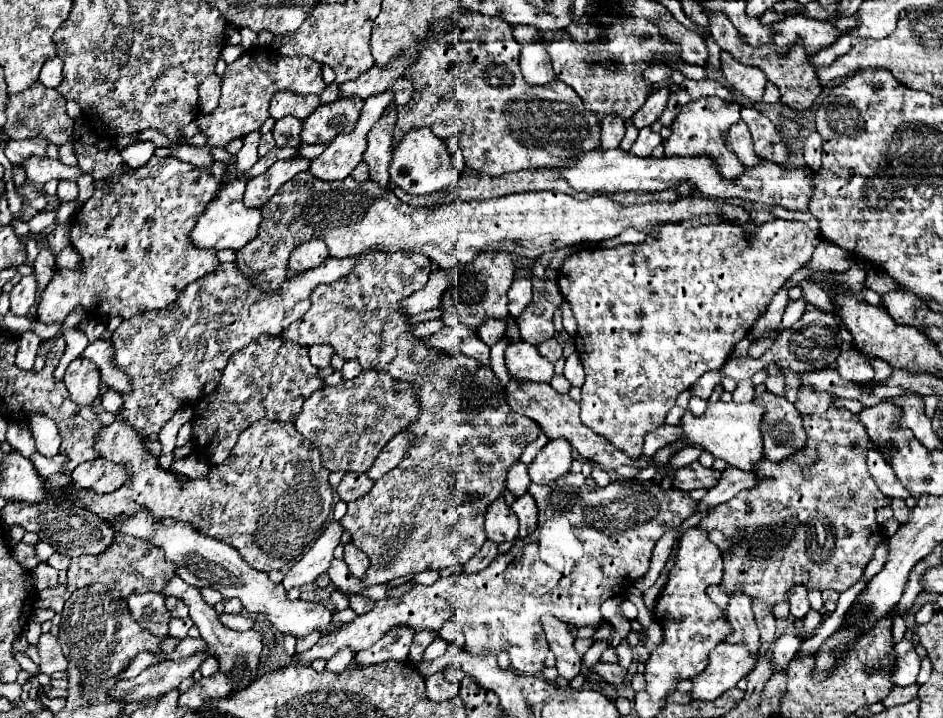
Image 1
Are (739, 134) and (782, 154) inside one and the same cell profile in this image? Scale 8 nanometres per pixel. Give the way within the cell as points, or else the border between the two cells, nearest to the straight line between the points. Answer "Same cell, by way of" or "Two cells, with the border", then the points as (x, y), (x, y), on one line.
Two cells, with the border (741, 121), (744, 121), (748, 125), (748, 128), (750, 129), (754, 141), (754, 148), (756, 154), (758, 154), (758, 156), (761, 159)

